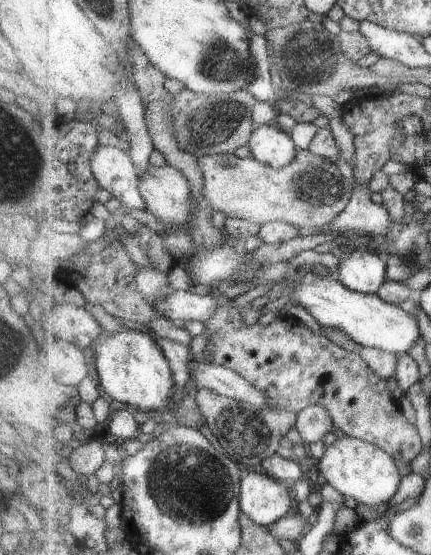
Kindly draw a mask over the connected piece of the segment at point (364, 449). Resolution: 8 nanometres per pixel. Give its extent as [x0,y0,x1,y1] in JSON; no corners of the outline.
[318,435,402,509]

